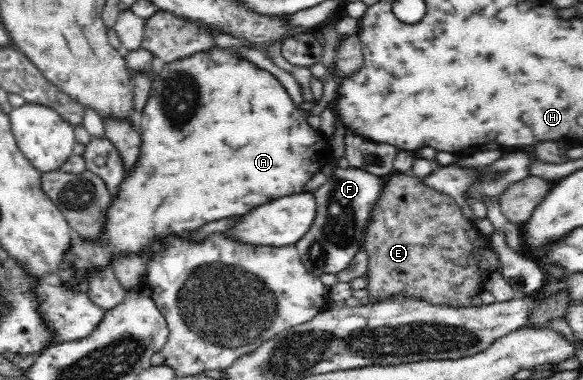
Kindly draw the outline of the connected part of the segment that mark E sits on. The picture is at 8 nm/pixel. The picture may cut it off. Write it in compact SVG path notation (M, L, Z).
M400 173L385 182L362 240L362 250L367 253L366 290L371 303L403 295L437 306L471 307L471 300L485 290L489 276L501 270L500 260L492 249L489 237L478 231L474 218L452 196L425 186L412 174Z

